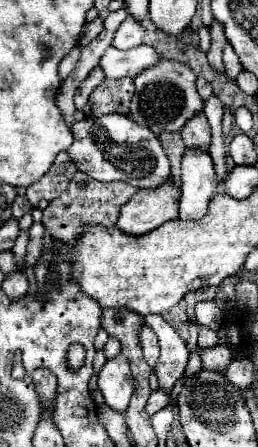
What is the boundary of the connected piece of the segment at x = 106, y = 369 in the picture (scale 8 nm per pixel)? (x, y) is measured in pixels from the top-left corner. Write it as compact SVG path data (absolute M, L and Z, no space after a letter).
M122 354L108 360L102 366L98 374L98 388L104 396L104 402L112 410L124 412L128 408L128 402L134 394L134 382L132 382L128 360Z

